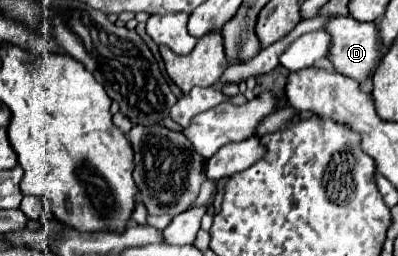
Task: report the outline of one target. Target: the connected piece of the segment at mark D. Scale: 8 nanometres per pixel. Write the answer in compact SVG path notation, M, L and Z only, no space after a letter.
M331 17L323 25L323 29L331 37L327 59L331 61L333 69L345 77L351 77L359 83L365 83L371 79L375 67L379 65L379 45L377 45L377 29L375 23L359 23L353 17Z

